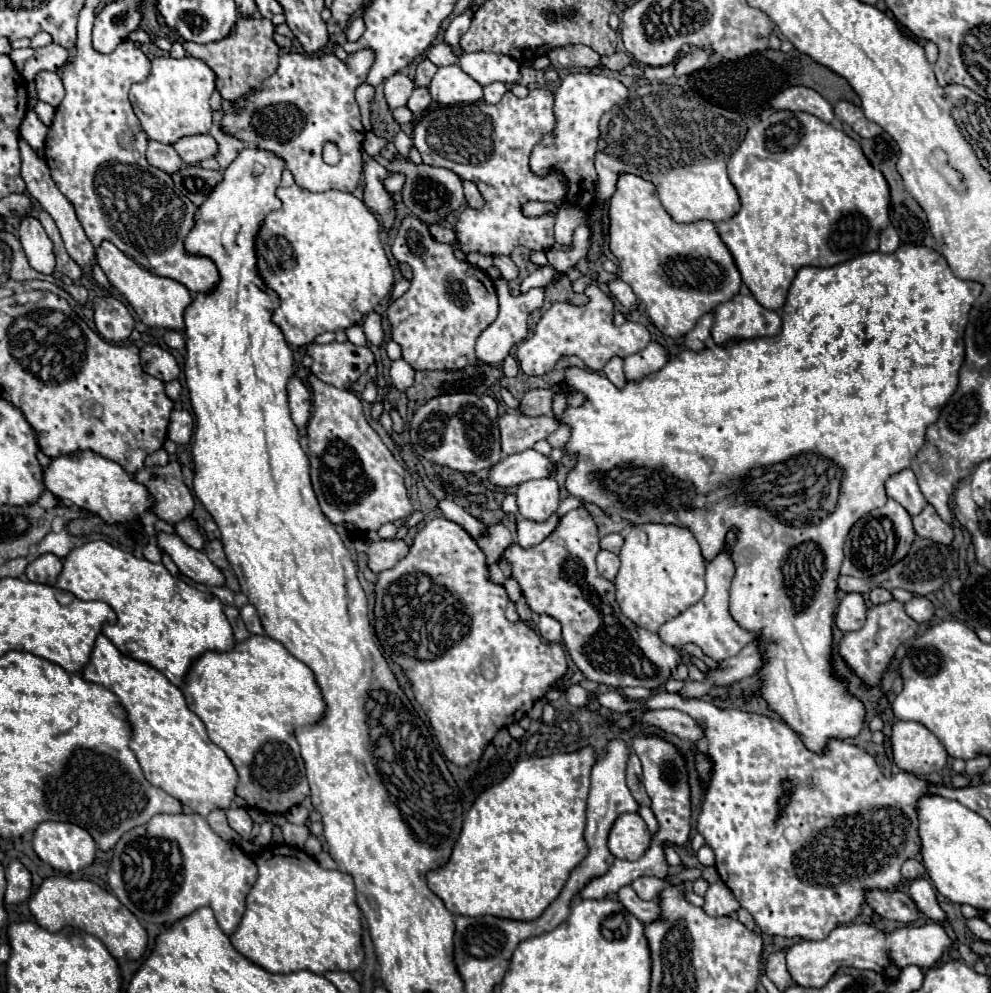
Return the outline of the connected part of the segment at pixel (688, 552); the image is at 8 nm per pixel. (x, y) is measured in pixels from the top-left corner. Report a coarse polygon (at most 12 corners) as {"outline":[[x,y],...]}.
{"outline":[[632,526],[620,610],[656,632],[704,596],[690,530]]}

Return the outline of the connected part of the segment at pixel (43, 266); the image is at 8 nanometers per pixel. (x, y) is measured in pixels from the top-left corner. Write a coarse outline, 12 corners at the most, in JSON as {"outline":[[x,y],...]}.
{"outline":[[24,218],[20,242],[40,274],[52,274],[52,242],[36,218]]}

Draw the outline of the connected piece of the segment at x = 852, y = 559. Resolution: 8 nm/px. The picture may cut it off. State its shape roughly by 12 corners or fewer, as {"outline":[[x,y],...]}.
{"outline":[[896,500],[852,526],[842,574],[870,578],[908,554],[914,528]]}

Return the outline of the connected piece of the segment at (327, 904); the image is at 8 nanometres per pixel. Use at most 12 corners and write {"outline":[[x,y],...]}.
{"outline":[[266,846],[232,946],[268,972],[356,970],[354,880]]}

